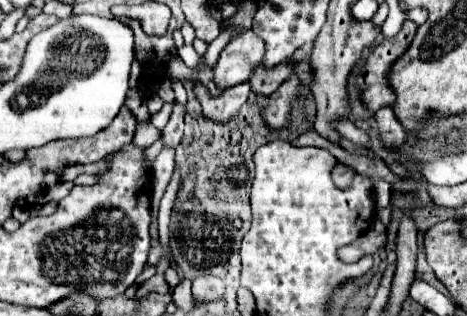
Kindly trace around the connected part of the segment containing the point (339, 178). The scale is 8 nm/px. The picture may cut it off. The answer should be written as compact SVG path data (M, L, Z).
M338 162L338 164L334 166L334 170L332 170L332 180L334 180L334 184L336 184L338 188L346 188L346 186L350 186L352 180L354 180L354 176L356 176L354 168L346 166L344 162Z

